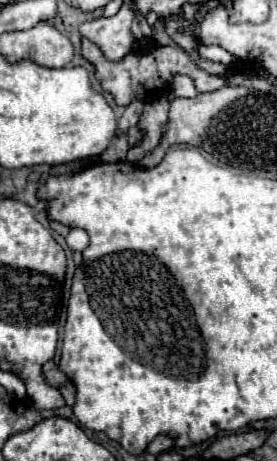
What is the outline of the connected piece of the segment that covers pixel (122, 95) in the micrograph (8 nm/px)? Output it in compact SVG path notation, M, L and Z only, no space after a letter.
M82 38L82 50L80 52L94 66L96 80L100 82L100 86L106 92L110 92L114 96L114 102L118 106L128 106L134 100L150 102L152 98L156 98L160 94L160 88L162 88L162 94L166 94L168 88L170 88L170 84L172 84L172 78L176 74L190 76L194 80L194 86L196 86L198 92L218 90L218 88L222 88L226 84L226 80L222 76L210 76L208 72L204 72L202 68L198 68L180 46L154 44L154 46L146 48L146 50L132 50L122 60L114 62L114 60L108 60L104 56L104 52L94 42L90 42L88 38Z

